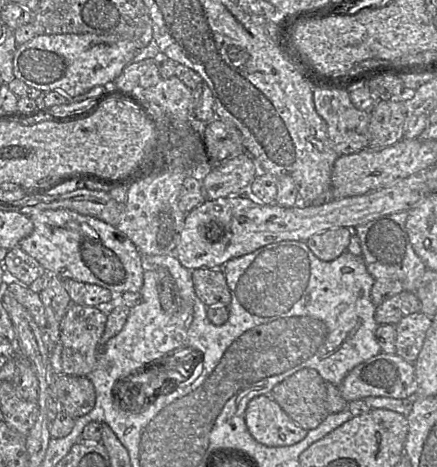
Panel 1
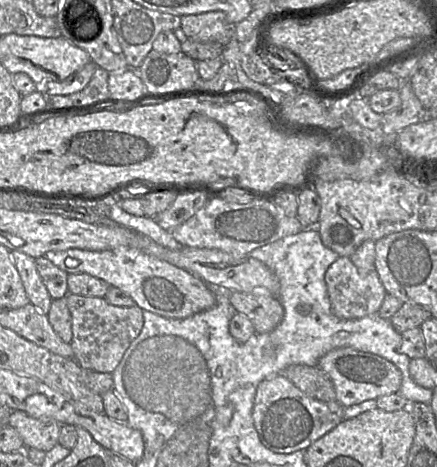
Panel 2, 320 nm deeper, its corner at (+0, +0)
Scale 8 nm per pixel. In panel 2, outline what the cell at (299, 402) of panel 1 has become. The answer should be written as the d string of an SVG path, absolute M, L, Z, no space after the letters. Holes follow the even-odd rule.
M293 364L282 373L307 396L323 402L337 401L333 382L318 366Z

